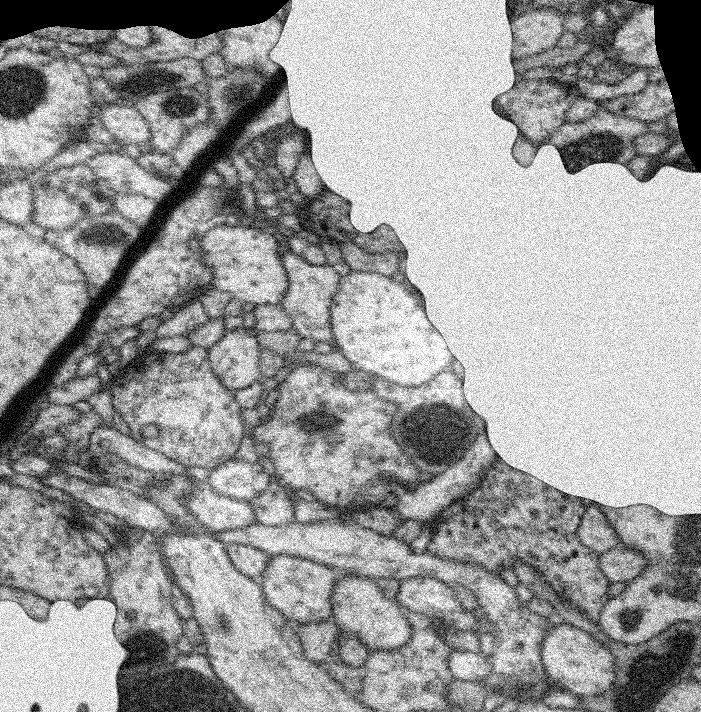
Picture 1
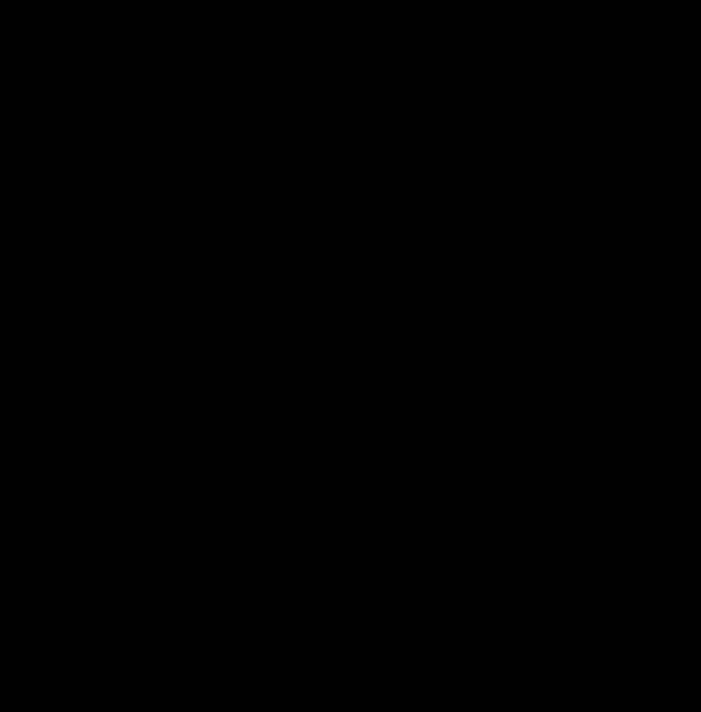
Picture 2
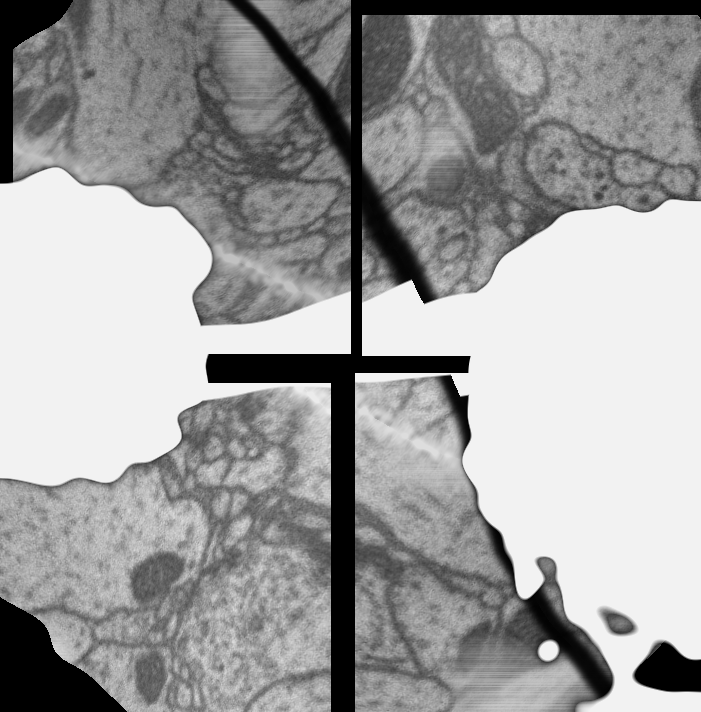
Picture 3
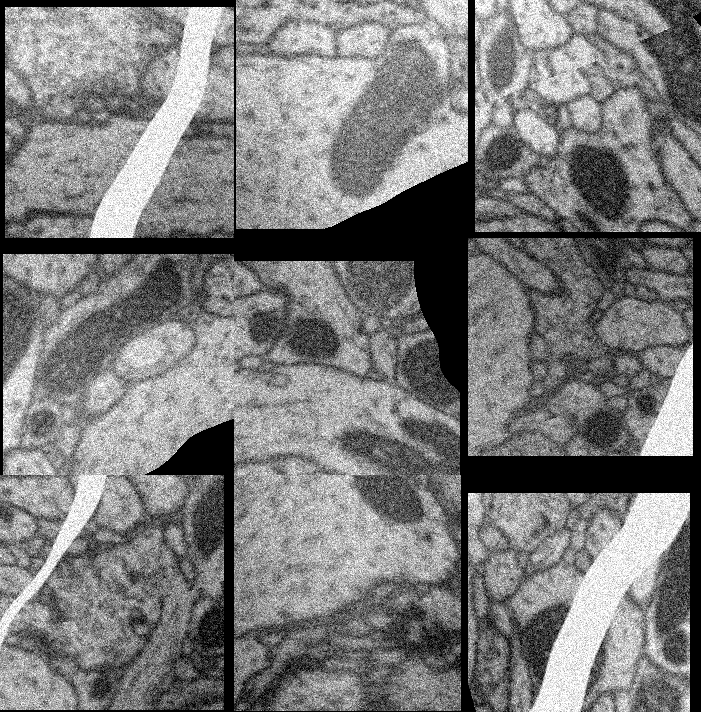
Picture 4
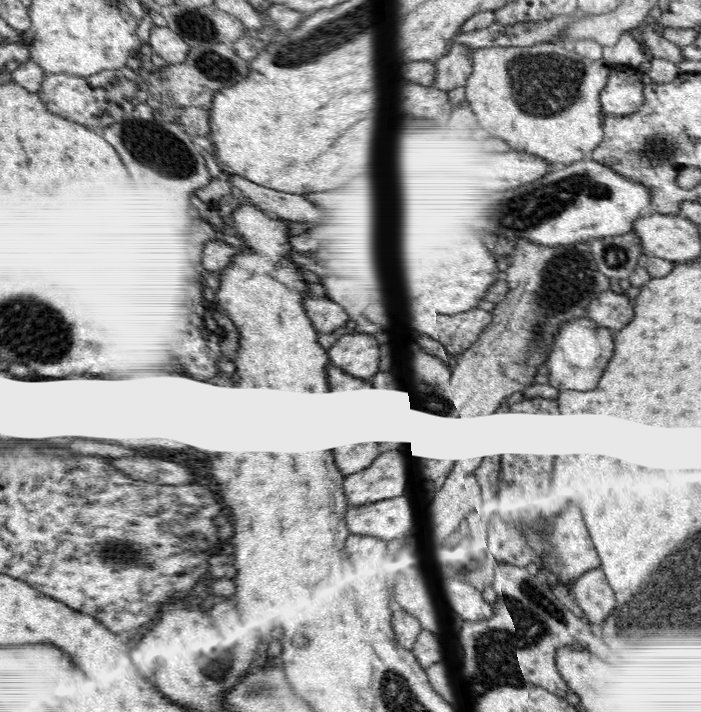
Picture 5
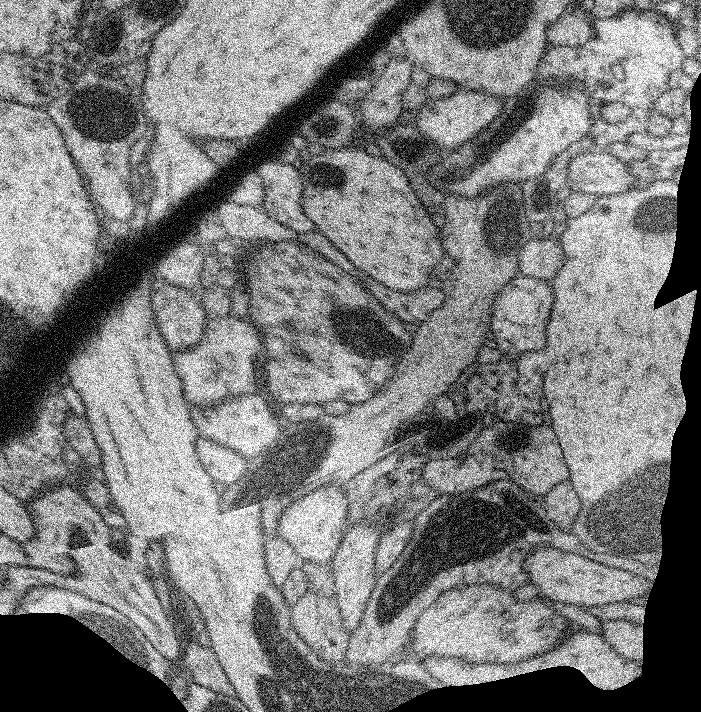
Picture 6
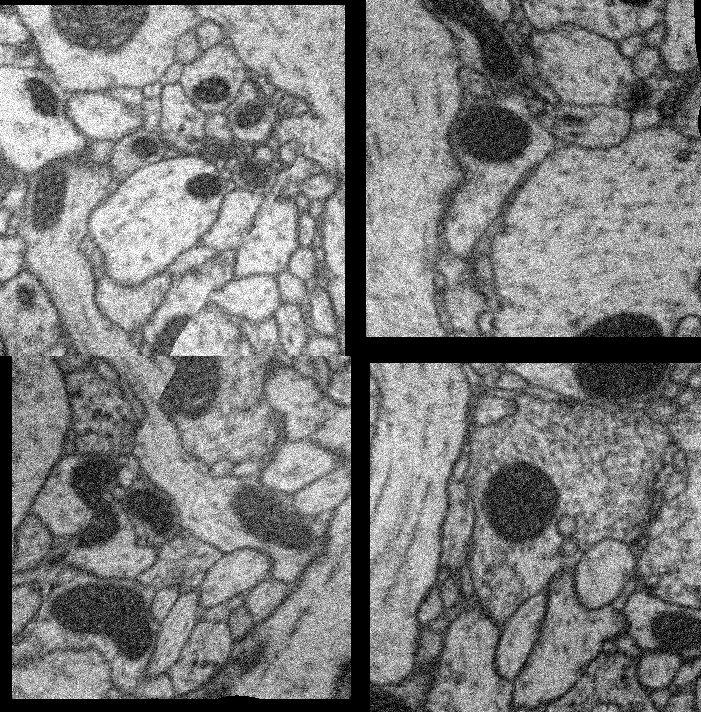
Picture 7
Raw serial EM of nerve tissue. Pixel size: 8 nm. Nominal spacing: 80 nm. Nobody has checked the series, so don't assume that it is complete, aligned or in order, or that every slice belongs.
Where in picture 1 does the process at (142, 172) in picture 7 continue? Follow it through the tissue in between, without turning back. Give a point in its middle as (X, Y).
(380, 329)

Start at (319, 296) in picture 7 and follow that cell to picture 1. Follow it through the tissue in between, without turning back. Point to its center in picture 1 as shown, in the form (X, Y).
(187, 320)

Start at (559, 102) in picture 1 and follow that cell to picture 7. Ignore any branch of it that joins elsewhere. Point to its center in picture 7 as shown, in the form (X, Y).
(6, 27)

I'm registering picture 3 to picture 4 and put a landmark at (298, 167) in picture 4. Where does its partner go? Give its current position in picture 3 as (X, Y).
(673, 68)

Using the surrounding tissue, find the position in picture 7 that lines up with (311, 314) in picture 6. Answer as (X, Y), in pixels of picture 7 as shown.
(234, 360)

